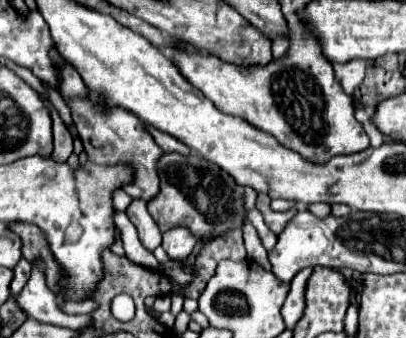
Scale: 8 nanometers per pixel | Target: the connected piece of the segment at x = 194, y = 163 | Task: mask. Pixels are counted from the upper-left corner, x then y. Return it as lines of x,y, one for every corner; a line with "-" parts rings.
163,153
157,161
161,179
159,193
147,203
147,209
161,231
173,227
187,227
195,237
223,235
245,221
245,207
241,195
235,193
235,181
225,175
217,165
197,157
183,157
179,153

